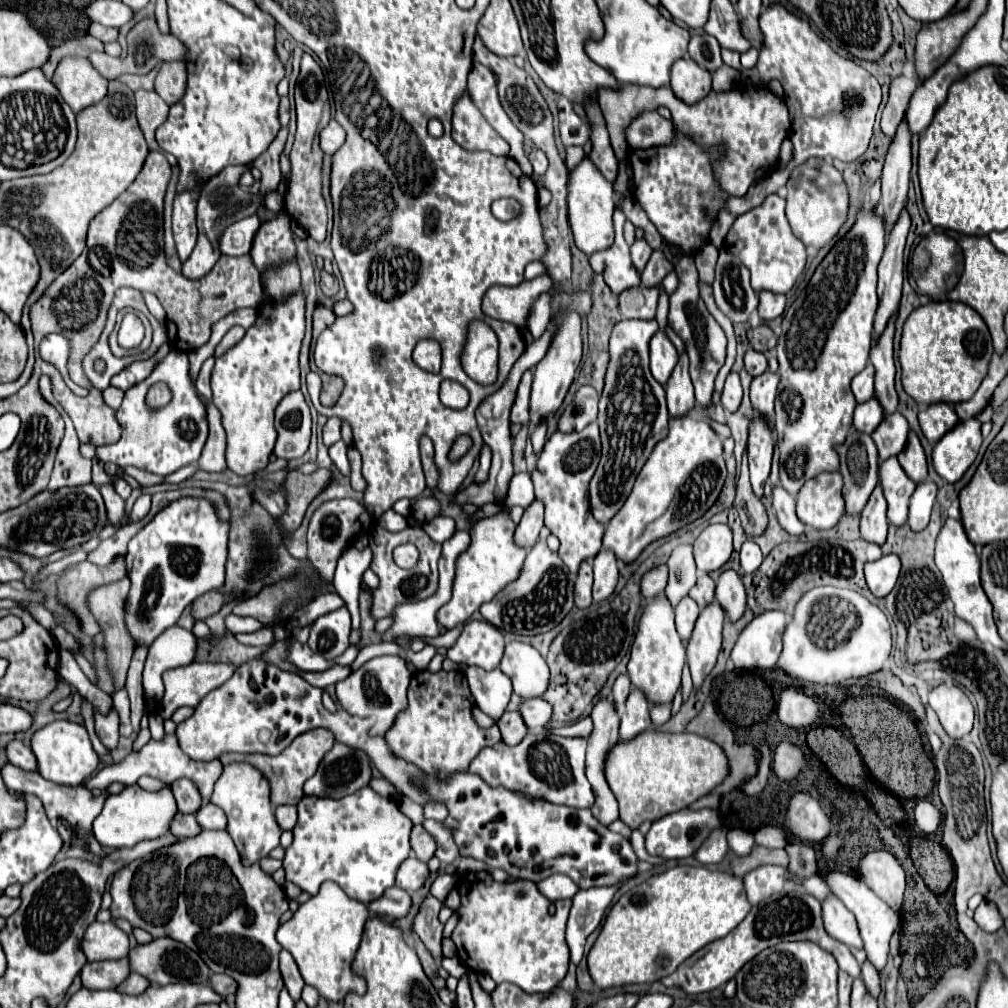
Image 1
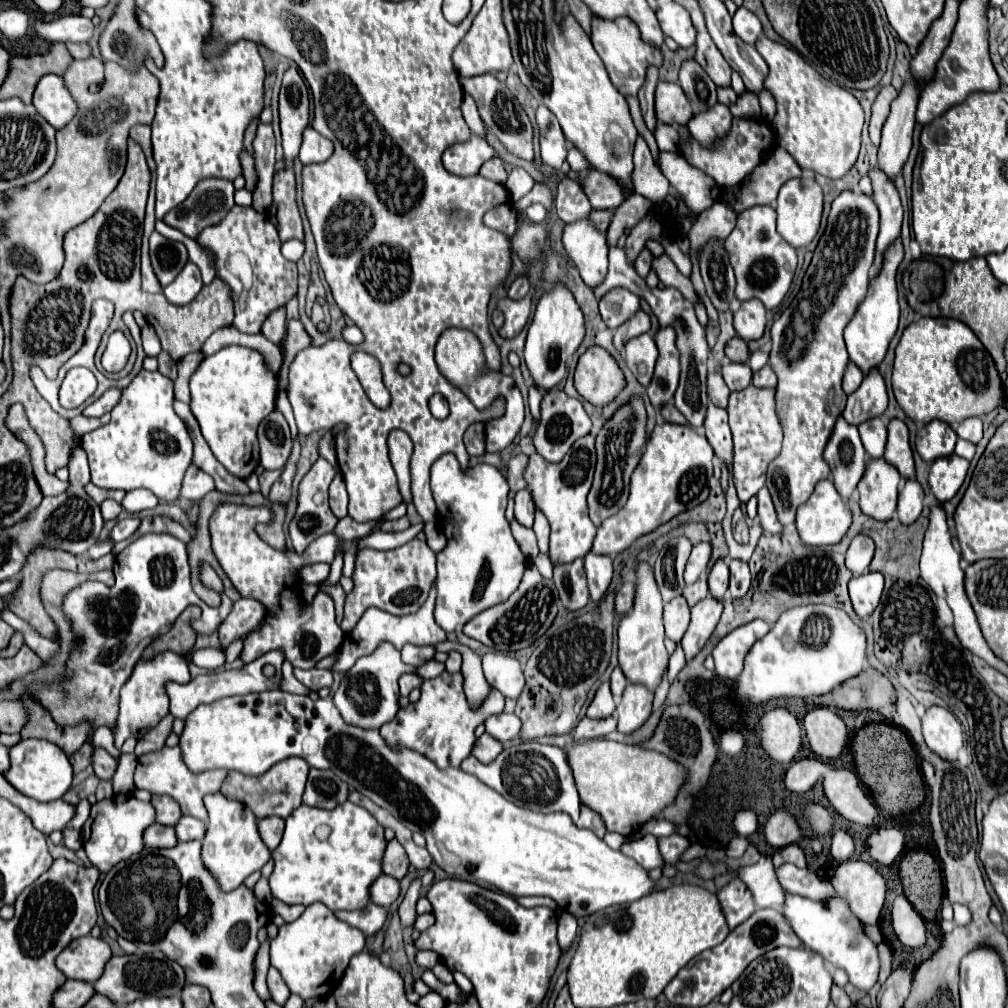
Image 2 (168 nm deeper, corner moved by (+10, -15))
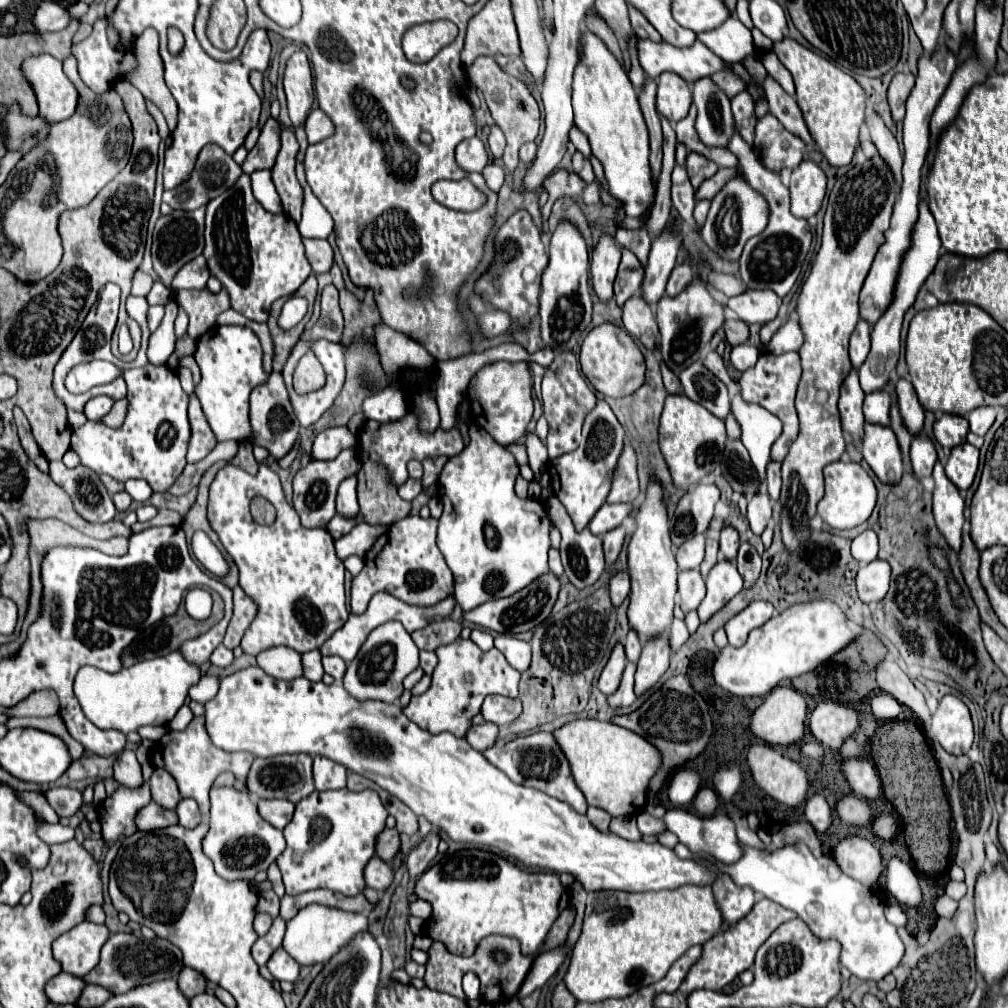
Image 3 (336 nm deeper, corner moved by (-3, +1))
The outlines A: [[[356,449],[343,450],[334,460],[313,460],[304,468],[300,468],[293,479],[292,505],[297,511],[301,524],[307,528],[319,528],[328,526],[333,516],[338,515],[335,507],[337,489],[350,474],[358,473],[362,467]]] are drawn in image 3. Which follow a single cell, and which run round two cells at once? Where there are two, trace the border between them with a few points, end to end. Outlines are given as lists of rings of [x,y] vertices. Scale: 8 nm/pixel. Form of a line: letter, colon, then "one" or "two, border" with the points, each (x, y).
A: one

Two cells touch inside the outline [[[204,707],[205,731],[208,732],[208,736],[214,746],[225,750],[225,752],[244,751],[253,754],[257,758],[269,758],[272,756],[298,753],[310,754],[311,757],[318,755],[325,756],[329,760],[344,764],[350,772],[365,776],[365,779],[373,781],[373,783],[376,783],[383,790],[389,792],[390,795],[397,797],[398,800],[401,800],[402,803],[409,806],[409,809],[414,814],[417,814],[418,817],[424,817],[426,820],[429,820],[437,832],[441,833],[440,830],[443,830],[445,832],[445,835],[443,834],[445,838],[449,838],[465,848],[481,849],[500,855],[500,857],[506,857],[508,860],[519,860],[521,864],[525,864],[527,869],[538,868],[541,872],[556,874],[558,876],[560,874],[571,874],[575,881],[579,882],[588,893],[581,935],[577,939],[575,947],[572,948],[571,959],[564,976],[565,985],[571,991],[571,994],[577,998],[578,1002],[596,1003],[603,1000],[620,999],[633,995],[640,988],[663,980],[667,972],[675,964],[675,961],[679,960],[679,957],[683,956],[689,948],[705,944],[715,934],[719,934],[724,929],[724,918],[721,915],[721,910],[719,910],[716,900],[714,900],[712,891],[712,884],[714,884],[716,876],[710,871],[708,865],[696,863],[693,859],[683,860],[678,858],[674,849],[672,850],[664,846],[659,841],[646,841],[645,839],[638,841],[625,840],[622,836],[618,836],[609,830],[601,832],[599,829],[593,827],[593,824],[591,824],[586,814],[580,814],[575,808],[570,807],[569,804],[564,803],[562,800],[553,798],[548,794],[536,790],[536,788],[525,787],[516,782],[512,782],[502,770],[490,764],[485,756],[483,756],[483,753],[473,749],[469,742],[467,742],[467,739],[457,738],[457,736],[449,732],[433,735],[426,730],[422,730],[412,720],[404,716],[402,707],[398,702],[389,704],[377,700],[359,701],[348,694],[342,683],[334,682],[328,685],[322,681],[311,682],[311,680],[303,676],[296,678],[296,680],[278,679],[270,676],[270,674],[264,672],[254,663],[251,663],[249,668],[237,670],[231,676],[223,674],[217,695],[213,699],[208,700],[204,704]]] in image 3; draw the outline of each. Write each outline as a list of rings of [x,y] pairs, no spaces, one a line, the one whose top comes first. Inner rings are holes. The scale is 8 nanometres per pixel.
[[[251,663],[249,668],[237,670],[237,672],[231,674],[231,676],[223,674],[217,695],[213,697],[213,699],[208,700],[204,704],[204,707],[205,731],[208,732],[208,736],[214,746],[225,750],[225,752],[244,751],[253,754],[253,756],[257,758],[269,758],[272,756],[298,753],[310,754],[311,757],[318,755],[322,757],[325,756],[325,758],[329,758],[329,760],[344,764],[350,772],[365,776],[365,779],[373,781],[373,783],[376,783],[383,788],[383,790],[389,792],[390,795],[397,797],[398,800],[401,800],[402,803],[409,806],[409,809],[412,810],[414,814],[417,814],[418,817],[424,817],[426,820],[429,820],[437,832],[441,833],[440,830],[443,830],[443,832],[445,832],[445,835],[443,834],[445,838],[449,838],[465,848],[481,849],[500,855],[500,857],[506,857],[508,860],[519,860],[521,864],[525,864],[527,869],[538,868],[541,872],[556,874],[558,876],[560,874],[571,874],[575,881],[579,882],[587,893],[604,890],[632,893],[666,889],[672,891],[672,889],[684,887],[684,884],[696,884],[698,887],[706,887],[714,884],[714,880],[716,879],[716,876],[710,871],[708,865],[696,863],[693,859],[683,860],[678,858],[674,849],[672,850],[664,846],[659,841],[646,841],[645,839],[638,841],[625,840],[622,836],[618,836],[609,830],[601,832],[599,829],[593,827],[593,824],[591,824],[586,814],[580,814],[575,808],[570,807],[569,804],[564,803],[562,800],[553,798],[548,794],[536,790],[536,788],[525,787],[516,782],[512,782],[502,770],[490,764],[485,756],[483,756],[483,753],[473,749],[469,742],[467,742],[467,739],[457,738],[457,736],[449,732],[442,732],[442,734],[436,735],[430,734],[430,732],[422,730],[417,724],[414,724],[412,720],[404,716],[400,703],[389,704],[377,700],[359,701],[348,694],[342,683],[334,682],[328,685],[322,681],[311,682],[311,680],[303,676],[296,678],[296,680],[278,679],[274,678],[274,676],[270,676],[270,674],[264,672],[254,663]]]
[[[684,884],[672,891],[597,891],[588,893],[581,935],[572,948],[564,983],[578,1002],[596,1003],[633,995],[637,990],[663,980],[676,960],[689,948],[703,945],[724,929],[712,885]]]

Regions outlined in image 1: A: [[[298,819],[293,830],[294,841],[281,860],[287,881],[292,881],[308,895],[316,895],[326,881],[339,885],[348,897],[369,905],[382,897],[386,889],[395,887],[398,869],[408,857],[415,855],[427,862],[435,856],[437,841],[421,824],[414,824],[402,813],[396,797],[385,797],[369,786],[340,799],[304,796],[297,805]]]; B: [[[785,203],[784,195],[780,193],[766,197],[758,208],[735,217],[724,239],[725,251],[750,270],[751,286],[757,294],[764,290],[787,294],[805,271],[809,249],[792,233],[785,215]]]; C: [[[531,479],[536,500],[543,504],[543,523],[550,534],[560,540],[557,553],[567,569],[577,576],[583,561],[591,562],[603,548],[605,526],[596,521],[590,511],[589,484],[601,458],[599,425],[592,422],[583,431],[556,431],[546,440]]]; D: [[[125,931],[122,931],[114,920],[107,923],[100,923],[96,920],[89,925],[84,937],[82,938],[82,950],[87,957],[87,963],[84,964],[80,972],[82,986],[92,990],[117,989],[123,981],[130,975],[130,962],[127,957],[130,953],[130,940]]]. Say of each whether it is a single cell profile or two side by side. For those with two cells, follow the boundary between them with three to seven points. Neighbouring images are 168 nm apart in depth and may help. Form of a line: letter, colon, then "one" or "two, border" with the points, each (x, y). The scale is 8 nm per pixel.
A: two, border (415, 824), (409, 835), (409, 843), (414, 854)
B: one
C: one
D: two, border (126, 957), (106, 959), (87, 962)

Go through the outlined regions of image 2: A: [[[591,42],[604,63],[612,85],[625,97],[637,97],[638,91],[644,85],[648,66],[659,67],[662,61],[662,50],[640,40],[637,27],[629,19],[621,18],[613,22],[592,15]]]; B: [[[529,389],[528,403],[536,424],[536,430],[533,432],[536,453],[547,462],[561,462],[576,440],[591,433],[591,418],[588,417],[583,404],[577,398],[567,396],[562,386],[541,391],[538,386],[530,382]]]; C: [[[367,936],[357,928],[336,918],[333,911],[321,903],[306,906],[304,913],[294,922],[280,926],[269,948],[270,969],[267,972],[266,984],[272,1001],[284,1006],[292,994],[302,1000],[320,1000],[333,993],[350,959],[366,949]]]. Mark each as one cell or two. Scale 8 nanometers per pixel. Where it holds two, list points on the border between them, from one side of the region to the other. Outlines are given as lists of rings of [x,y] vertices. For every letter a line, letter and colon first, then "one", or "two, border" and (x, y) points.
A: one
B: two, border (543, 391), (538, 408), (536, 424)
C: two, border (271, 964), (280, 974), (290, 993)

